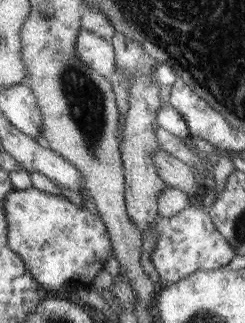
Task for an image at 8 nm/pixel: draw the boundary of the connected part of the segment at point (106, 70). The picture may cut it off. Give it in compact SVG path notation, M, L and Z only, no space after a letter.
M80 29L76 36L76 53L82 63L92 67L98 74L110 77L116 70L114 47L111 39Z

